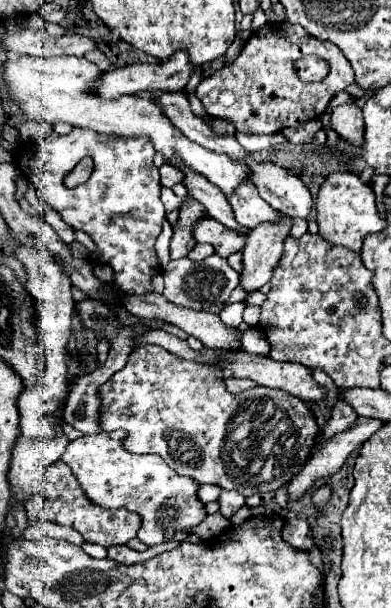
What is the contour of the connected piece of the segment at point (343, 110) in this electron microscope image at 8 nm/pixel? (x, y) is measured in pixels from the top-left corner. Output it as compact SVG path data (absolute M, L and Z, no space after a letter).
M357 98L333 108L331 126L339 136L347 138L349 142L353 144L363 142L363 116L361 116L361 108L357 106Z

